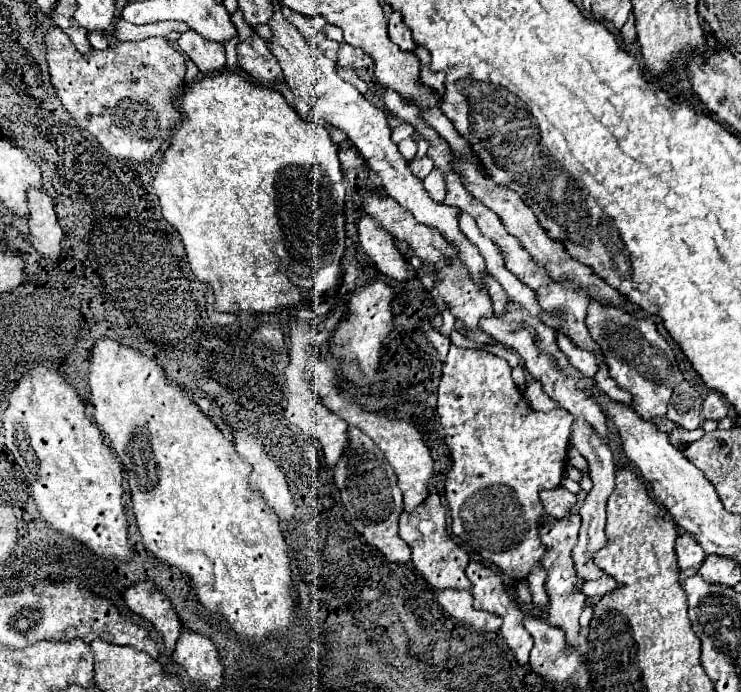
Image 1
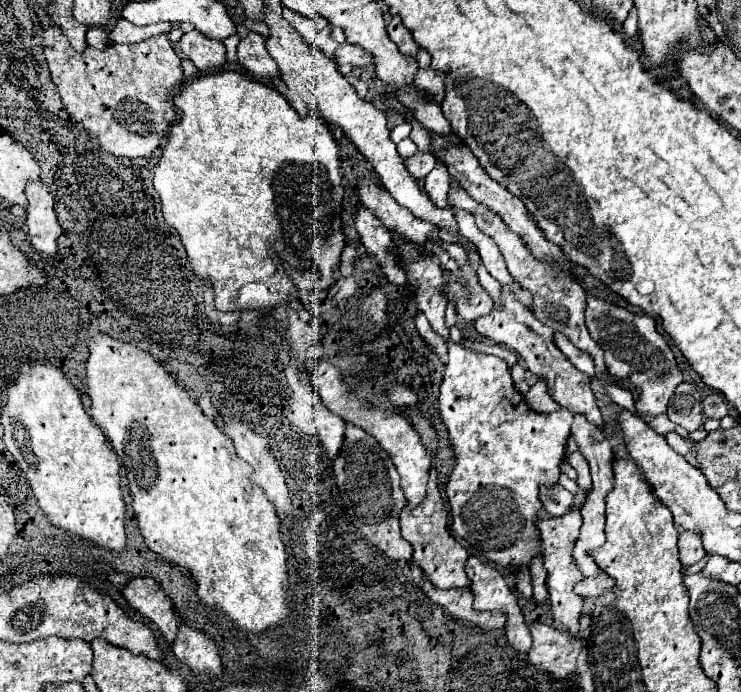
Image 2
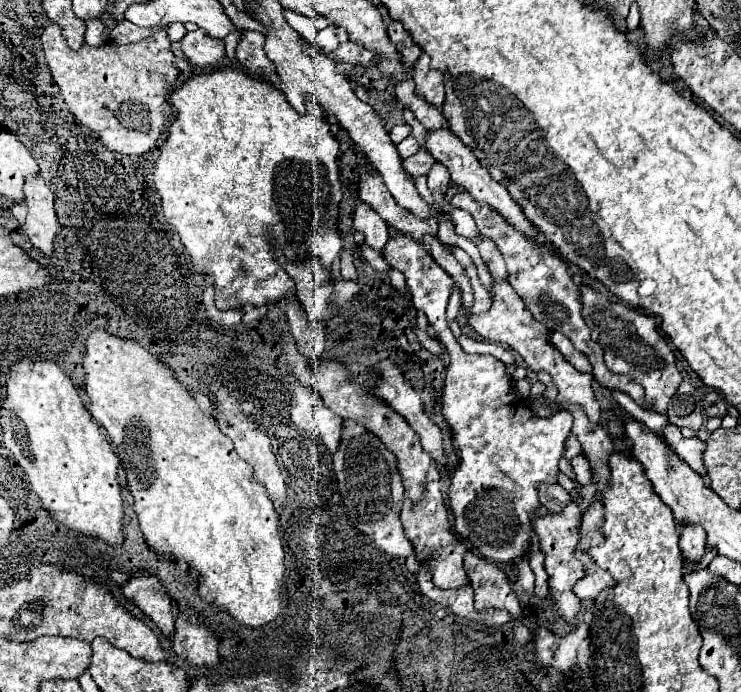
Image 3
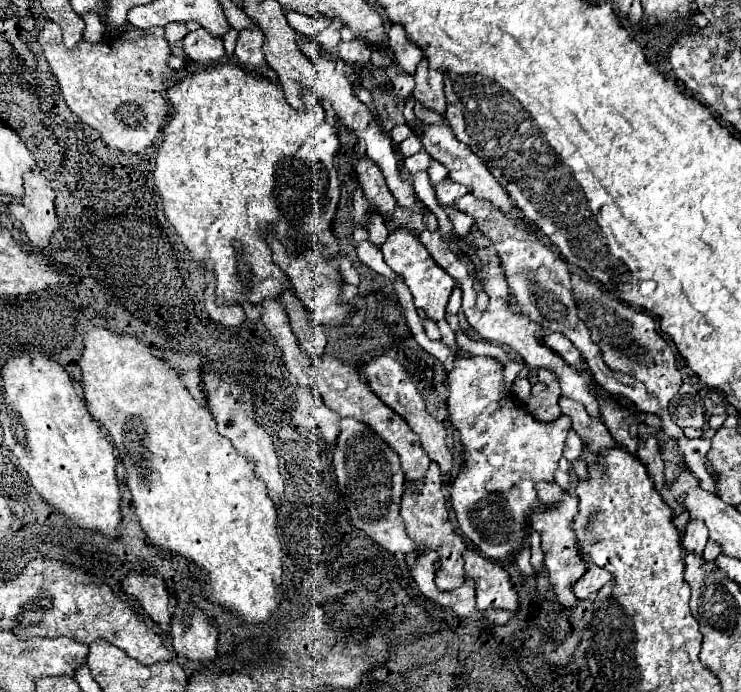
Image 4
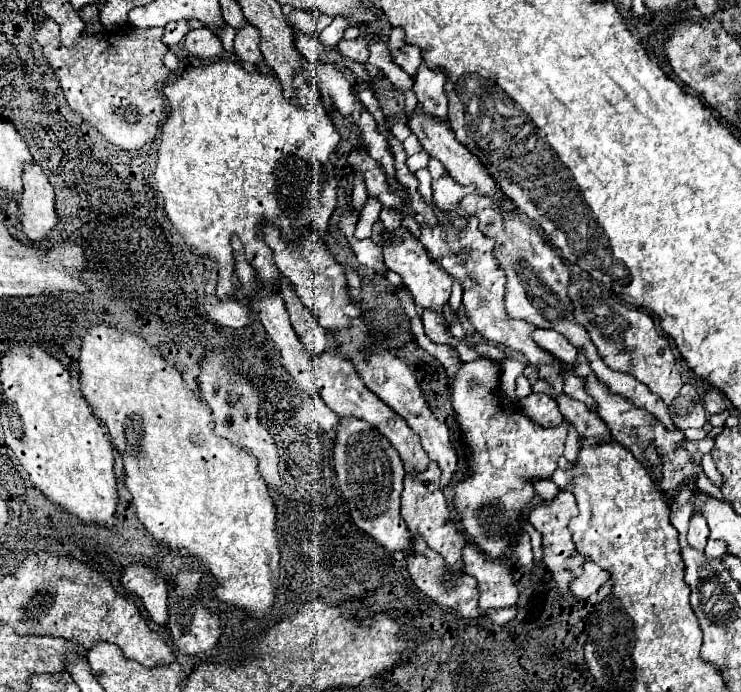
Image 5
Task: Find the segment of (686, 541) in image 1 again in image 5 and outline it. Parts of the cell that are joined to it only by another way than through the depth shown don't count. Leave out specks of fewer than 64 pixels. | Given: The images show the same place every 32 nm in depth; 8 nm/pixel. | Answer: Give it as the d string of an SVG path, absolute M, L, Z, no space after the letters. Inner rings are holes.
M700 514L692 516L692 518L690 518L688 536L686 536L688 546L690 546L690 548L696 548L696 550L704 550L706 540L708 540L708 534L710 534L710 532L708 532L708 524L706 524L706 520L704 520Z

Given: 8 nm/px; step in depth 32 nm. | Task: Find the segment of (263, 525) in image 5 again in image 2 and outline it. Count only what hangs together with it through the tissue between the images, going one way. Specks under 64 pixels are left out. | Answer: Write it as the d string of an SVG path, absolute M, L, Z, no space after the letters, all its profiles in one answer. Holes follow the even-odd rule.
M98 334L90 340L88 344L90 348L90 358L86 364L86 378L88 378L88 396L92 400L92 418L94 422L106 432L114 452L120 456L122 464L126 466L126 476L130 482L130 494L132 494L132 508L138 520L138 528L144 536L144 542L148 548L154 548L154 552L166 560L168 564L176 564L182 566L184 570L188 570L194 578L194 582L198 584L198 596L200 600L212 608L212 610L222 610L232 624L236 624L238 630L246 632L246 634L262 634L264 630L272 630L276 626L280 626L288 614L290 614L290 606L286 604L286 594L288 594L288 564L286 564L286 546L282 542L280 536L280 518L274 512L274 506L268 502L268 498L264 496L264 492L250 484L250 474L252 474L252 466L248 462L244 462L240 456L236 456L236 450L232 448L232 440L228 434L224 434L222 428L216 426L216 422L212 422L202 410L200 406L188 396L188 392L176 384L170 374L166 374L162 370L162 366L152 360L152 356L132 344L114 340L110 336Z

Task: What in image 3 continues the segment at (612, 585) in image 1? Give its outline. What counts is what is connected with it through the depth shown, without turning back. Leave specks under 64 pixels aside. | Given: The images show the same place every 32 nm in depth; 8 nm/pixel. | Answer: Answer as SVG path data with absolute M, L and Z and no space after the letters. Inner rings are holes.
M596 568L594 574L584 576L582 580L576 582L574 594L576 594L578 598L582 598L582 600L586 600L586 598L596 598L596 596L598 596L604 588L608 588L610 584L614 584L612 576L610 576L606 570Z

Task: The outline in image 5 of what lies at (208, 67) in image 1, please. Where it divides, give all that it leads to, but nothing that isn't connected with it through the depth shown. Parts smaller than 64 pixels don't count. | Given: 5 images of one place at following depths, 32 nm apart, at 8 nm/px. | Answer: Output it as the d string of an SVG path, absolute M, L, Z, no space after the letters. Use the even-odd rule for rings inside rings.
M198 28L190 30L184 38L184 46L190 52L190 56L200 58L200 60L210 60L210 58L220 58L224 54L222 42L218 36L214 36L208 28Z

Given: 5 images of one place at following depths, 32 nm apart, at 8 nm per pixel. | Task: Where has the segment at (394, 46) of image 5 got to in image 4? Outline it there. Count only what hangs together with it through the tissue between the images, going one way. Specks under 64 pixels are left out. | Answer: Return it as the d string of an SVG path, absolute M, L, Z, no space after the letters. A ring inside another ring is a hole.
M392 24L388 30L388 44L394 52L394 62L404 68L404 72L414 74L416 64L422 60L422 50L412 44L404 32L404 28L400 28L400 24Z

